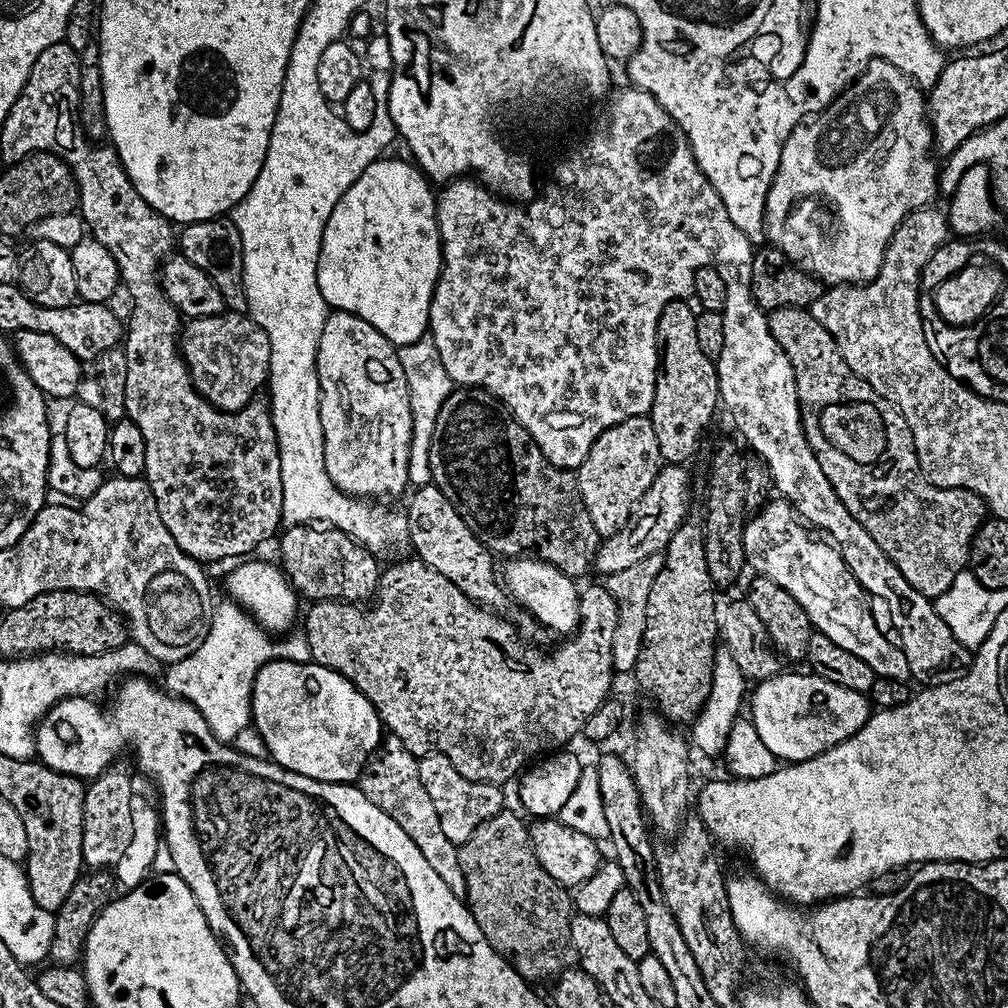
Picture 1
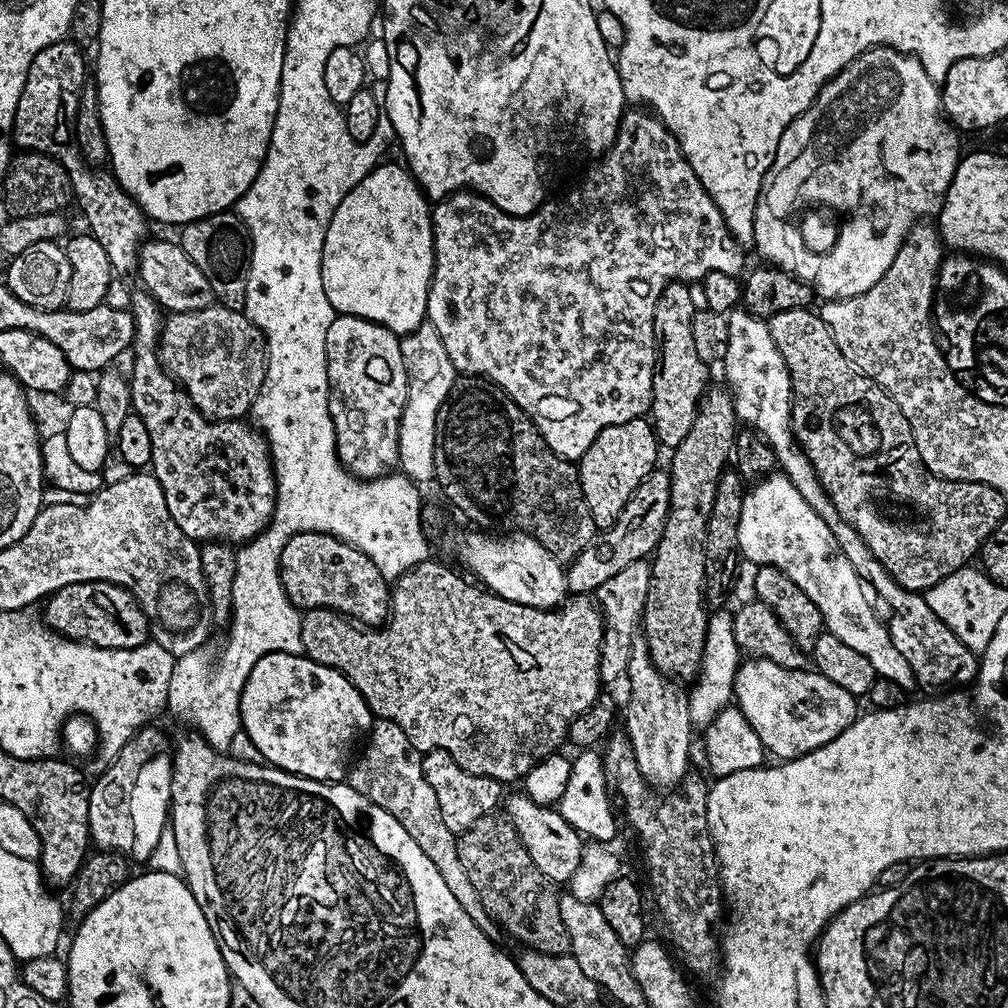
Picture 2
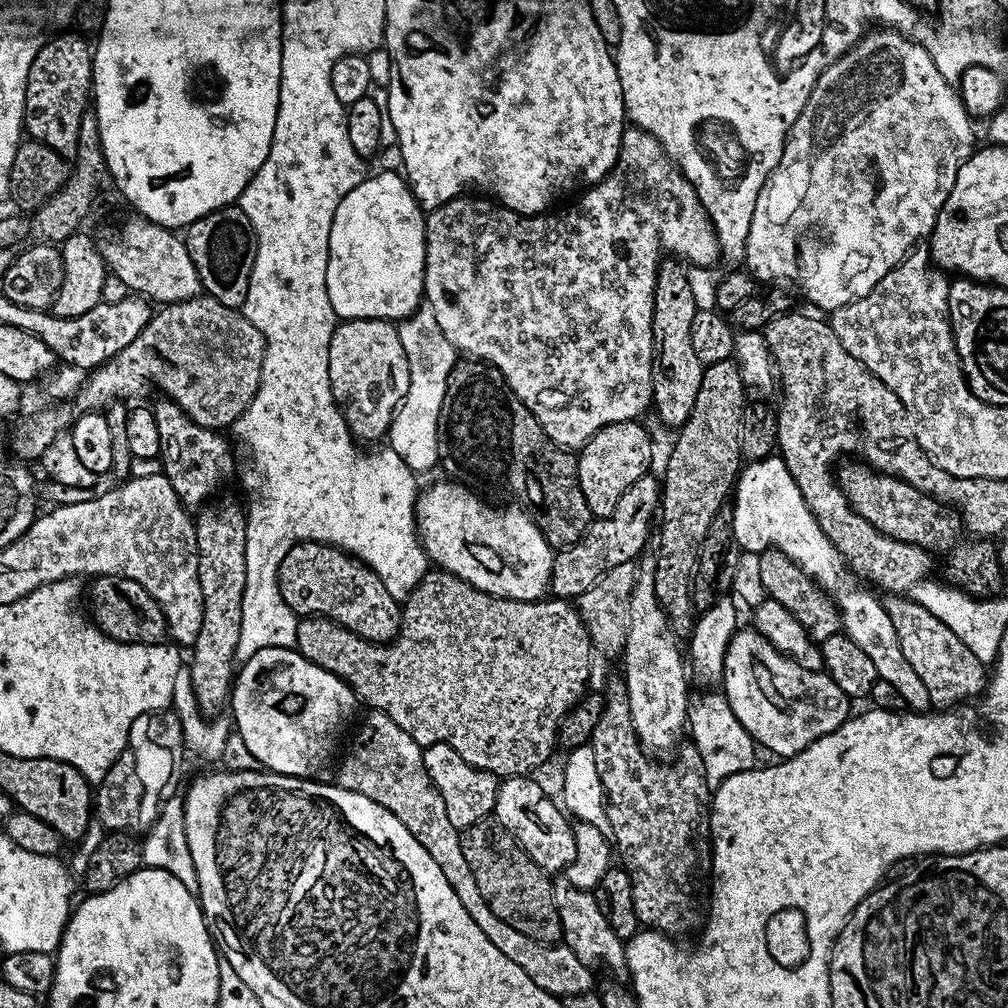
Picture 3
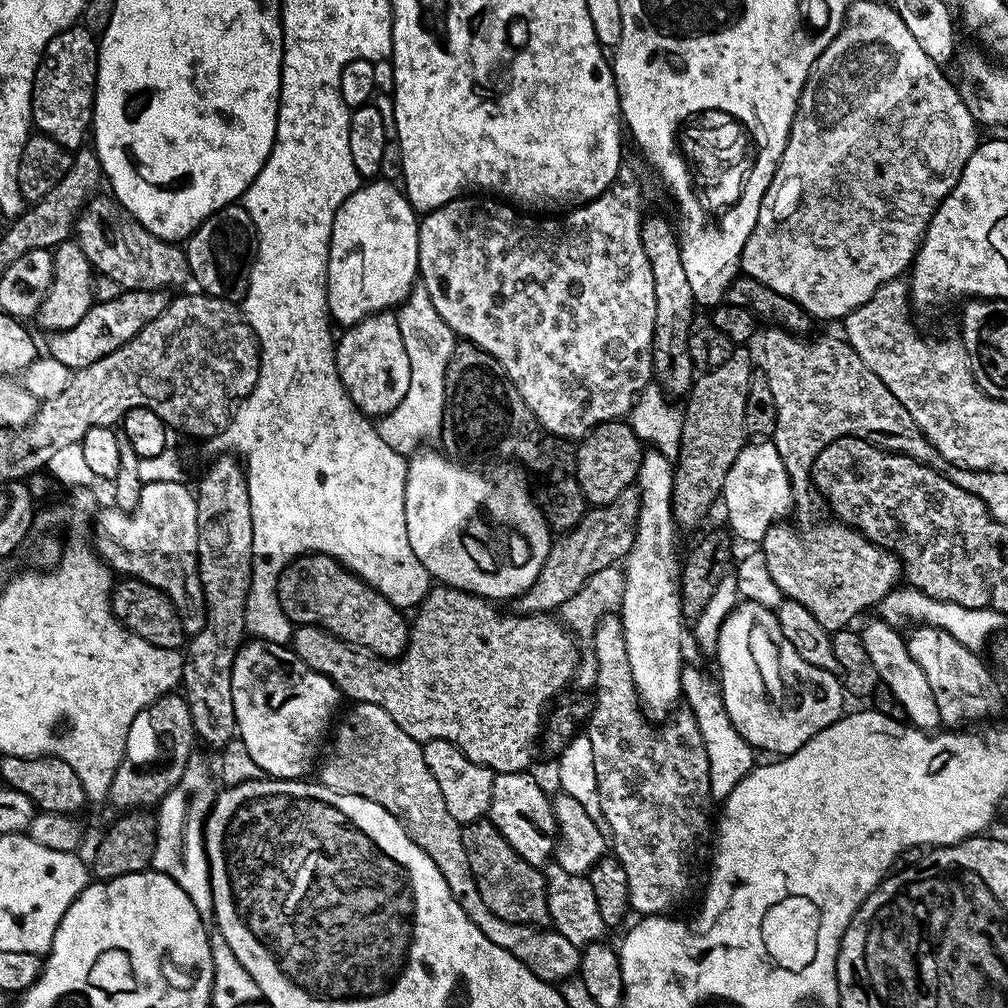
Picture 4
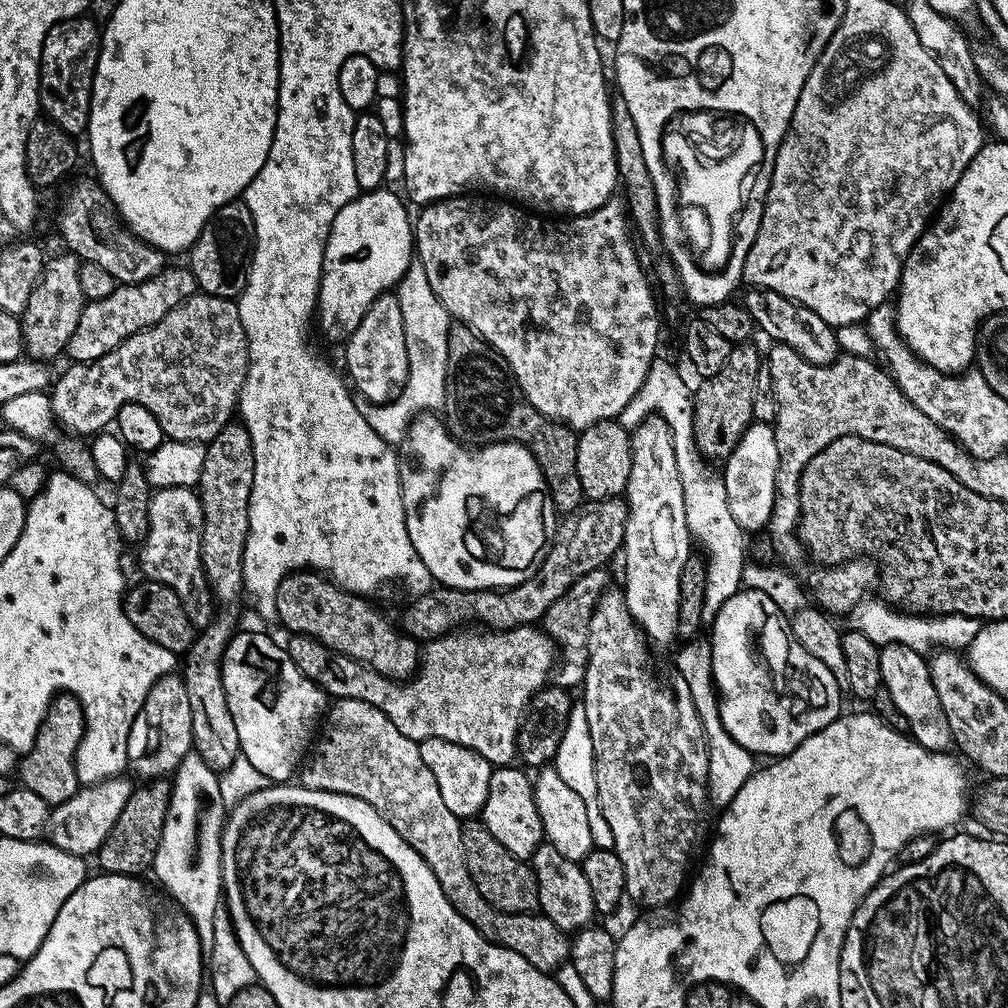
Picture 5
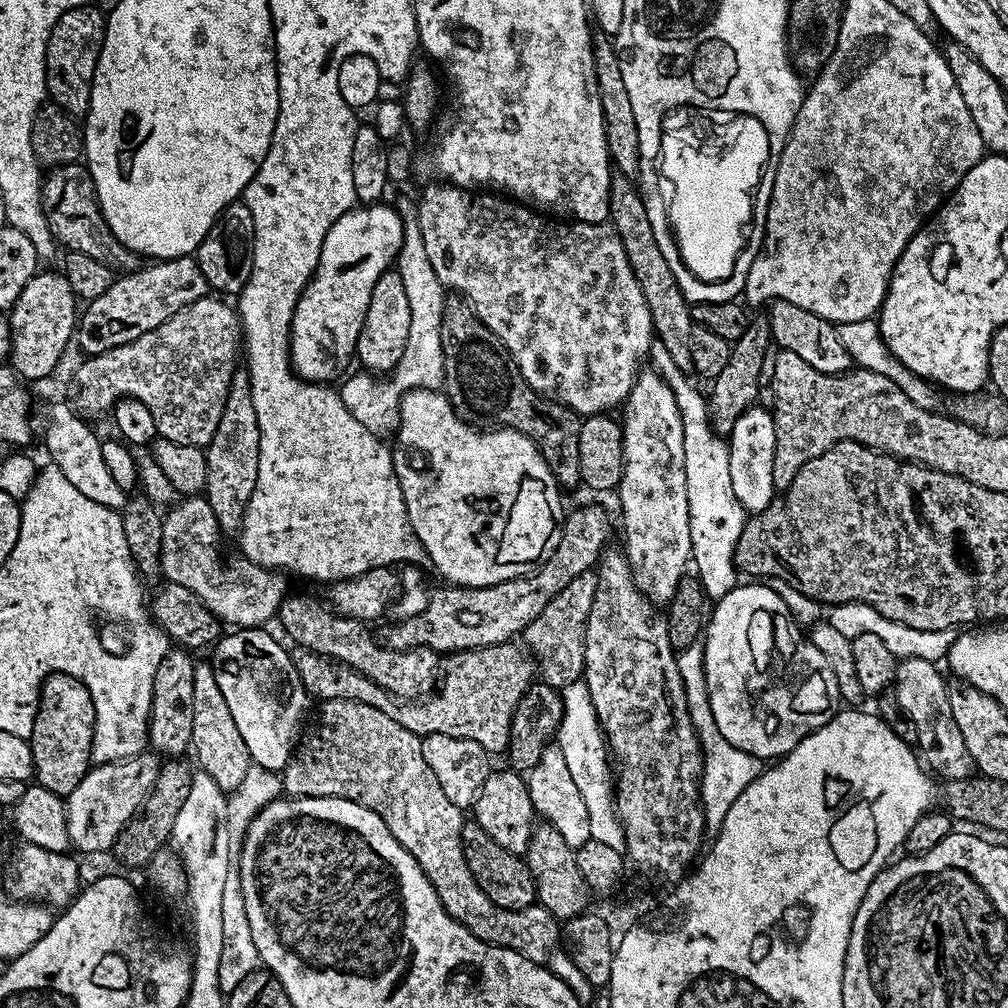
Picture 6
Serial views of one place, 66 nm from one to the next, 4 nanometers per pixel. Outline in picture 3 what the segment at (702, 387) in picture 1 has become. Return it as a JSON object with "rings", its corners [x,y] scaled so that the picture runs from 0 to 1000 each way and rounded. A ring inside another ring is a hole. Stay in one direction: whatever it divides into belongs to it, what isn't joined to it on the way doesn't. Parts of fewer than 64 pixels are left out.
{"rings":[[[659,256],[656,257],[655,267],[651,269],[651,283],[649,284],[649,308],[647,309],[647,344],[649,352],[647,354],[647,399],[646,404],[651,405],[651,413],[666,427],[673,427],[685,415],[685,407],[688,407],[688,395],[692,395],[692,383],[696,383],[696,371],[700,362],[694,358],[692,351],[688,351],[688,343],[685,336],[685,323],[688,323],[688,312],[691,310],[690,301],[688,300],[688,291],[685,289],[685,276],[683,275],[683,266],[680,265],[674,257]]]}

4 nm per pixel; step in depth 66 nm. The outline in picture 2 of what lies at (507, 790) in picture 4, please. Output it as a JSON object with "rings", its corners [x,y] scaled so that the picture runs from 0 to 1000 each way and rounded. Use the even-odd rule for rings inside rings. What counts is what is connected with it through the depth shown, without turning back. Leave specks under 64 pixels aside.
{"rings":[[[513,788],[505,792],[502,809],[510,823],[514,823],[514,831],[518,831],[522,847],[526,847],[530,859],[534,859],[538,867],[542,867],[549,875],[562,875],[569,863],[573,863],[579,849],[580,834],[551,801],[535,798],[525,790]]]}

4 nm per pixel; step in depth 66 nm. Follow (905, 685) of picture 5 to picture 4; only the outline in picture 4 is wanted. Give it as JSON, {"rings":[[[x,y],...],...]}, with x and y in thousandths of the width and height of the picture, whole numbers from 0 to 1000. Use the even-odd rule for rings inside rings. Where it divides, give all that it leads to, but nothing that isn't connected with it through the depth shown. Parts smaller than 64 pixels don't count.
{"rings":[[[866,613],[858,623],[855,623],[859,649],[867,657],[867,665],[871,665],[873,678],[877,679],[887,692],[895,700],[900,717],[907,722],[913,722],[916,726],[922,728],[930,725],[934,721],[933,709],[931,708],[931,699],[927,696],[927,688],[919,678],[919,669],[915,669],[915,661],[903,653],[898,632],[892,631],[890,624],[877,615]]]}

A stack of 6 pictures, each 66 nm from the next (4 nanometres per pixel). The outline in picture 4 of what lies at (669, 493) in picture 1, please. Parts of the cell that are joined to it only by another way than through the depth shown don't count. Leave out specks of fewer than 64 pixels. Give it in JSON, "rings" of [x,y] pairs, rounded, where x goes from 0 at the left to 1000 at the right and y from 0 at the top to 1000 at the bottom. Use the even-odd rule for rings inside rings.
{"rings":[[[630,482],[617,486],[609,498],[584,503],[566,528],[549,535],[534,573],[507,596],[507,606],[518,611],[551,608],[558,597],[563,597],[579,580],[585,569],[593,569],[593,565],[601,565],[618,557],[629,538],[634,505],[635,485]]]}

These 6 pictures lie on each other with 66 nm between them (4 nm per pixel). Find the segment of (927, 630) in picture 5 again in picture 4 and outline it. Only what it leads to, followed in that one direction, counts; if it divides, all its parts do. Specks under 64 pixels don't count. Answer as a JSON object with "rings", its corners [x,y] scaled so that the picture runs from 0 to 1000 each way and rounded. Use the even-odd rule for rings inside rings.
{"rings":[[[890,581],[885,584],[879,593],[875,593],[871,600],[872,614],[877,615],[880,619],[894,621],[893,619],[904,620],[908,617],[910,620],[922,619],[931,625],[938,625],[938,629],[946,629],[954,641],[958,641],[963,647],[975,648],[976,642],[989,630],[988,626],[995,621],[998,615],[997,608],[987,607],[981,603],[959,603],[950,601],[946,597],[938,597],[931,593],[925,593],[915,589],[910,583],[904,581]]]}

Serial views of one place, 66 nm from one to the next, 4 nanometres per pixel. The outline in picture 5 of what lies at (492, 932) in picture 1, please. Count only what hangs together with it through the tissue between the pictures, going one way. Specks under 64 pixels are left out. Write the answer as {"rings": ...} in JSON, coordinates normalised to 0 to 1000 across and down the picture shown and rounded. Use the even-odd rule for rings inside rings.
{"rings":[[[464,812],[457,816],[458,847],[462,847],[462,863],[474,879],[474,887],[482,891],[495,905],[532,905],[535,902],[534,874],[527,856],[515,853],[486,823],[482,823],[480,814],[475,812]]]}

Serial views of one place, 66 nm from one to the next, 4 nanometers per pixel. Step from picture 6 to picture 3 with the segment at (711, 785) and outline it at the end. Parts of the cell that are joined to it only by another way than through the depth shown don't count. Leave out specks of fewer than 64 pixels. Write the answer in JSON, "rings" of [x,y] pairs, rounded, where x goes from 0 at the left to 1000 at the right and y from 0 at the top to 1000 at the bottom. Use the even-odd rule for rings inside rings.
{"rings":[[[717,686],[695,687],[698,687],[695,690],[686,691],[681,718],[685,723],[686,737],[690,739],[692,748],[696,748],[696,760],[700,760],[702,777],[709,780],[724,772],[724,768],[732,768],[747,761],[751,757],[752,739],[740,724],[740,720],[736,720],[736,716],[728,712],[728,704],[724,704],[724,696],[718,691]]]}

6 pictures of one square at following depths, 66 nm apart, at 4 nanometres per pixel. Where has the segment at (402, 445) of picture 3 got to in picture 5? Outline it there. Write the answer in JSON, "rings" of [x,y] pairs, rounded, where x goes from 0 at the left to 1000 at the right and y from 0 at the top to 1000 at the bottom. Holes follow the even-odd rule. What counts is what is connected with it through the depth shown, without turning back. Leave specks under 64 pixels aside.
{"rings":[[[415,260],[409,261],[391,287],[395,304],[399,304],[399,327],[403,327],[403,351],[405,352],[405,374],[400,385],[388,399],[383,401],[360,402],[363,419],[371,426],[371,431],[383,439],[396,442],[401,438],[405,424],[414,413],[426,407],[437,407],[440,403],[442,387],[442,367],[444,366],[444,327],[446,314],[442,304],[435,300],[423,268]]]}

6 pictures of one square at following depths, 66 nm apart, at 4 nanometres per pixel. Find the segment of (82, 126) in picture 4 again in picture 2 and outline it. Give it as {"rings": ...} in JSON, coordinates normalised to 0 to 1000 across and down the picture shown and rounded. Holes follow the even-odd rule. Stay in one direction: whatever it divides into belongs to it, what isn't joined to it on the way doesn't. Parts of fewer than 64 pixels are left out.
{"rings":[[[64,38],[46,46],[30,62],[28,76],[24,82],[24,94],[20,96],[14,121],[11,142],[17,148],[42,151],[53,155],[67,170],[74,201],[83,209],[86,229],[105,248],[112,267],[119,272],[134,271],[139,260],[139,245],[148,237],[149,219],[134,198],[107,169],[96,169],[88,164],[75,144],[73,117],[79,100],[79,88],[83,86],[83,56],[80,45]]]}

